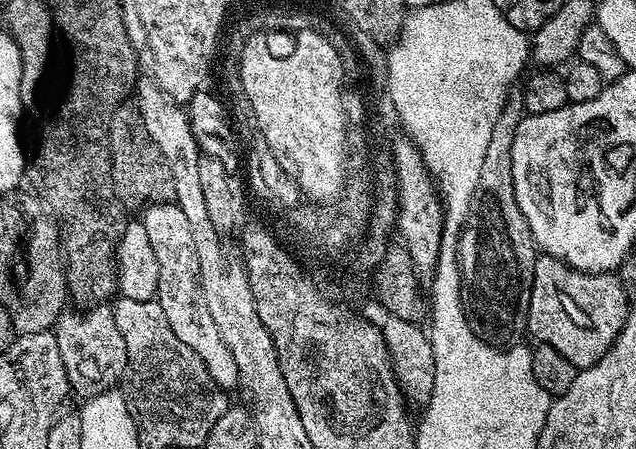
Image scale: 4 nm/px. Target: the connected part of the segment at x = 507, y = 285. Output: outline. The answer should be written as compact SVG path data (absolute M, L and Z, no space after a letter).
M514 84L509 90L507 100L503 104L503 108L499 112L499 120L495 120L495 128L491 128L491 137L487 144L487 153L483 155L483 165L479 171L479 184L475 184L475 196L469 205L469 211L465 217L465 223L461 226L461 235L457 237L457 263L459 264L459 272L461 273L461 303L465 309L467 320L471 324L471 328L475 332L475 336L479 336L483 342L488 342L491 346L498 348L508 348L522 341L521 337L526 337L529 329L529 305L531 304L531 284L535 276L535 260L539 253L539 247L533 240L533 233L527 224L527 220L523 216L523 212L519 208L519 204L515 200L515 176L511 176L511 148L515 145L515 128L519 128L522 118L526 115L525 105L523 104L523 89L520 85Z

